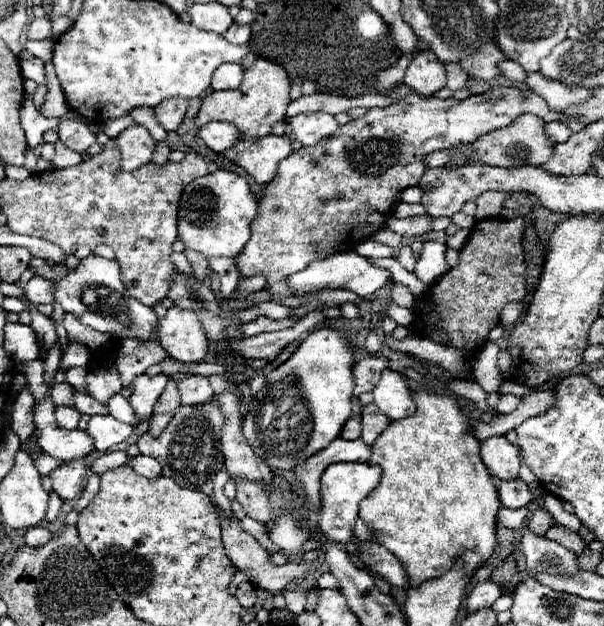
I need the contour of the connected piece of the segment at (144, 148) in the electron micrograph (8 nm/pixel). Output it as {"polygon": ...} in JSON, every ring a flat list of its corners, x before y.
{"polygon":[[132,124,126,130,122,130,114,140,122,154,122,158,120,158,122,170,130,172,130,170,134,170,142,164,148,164,152,160,156,140,150,136,150,132,144,126]]}

